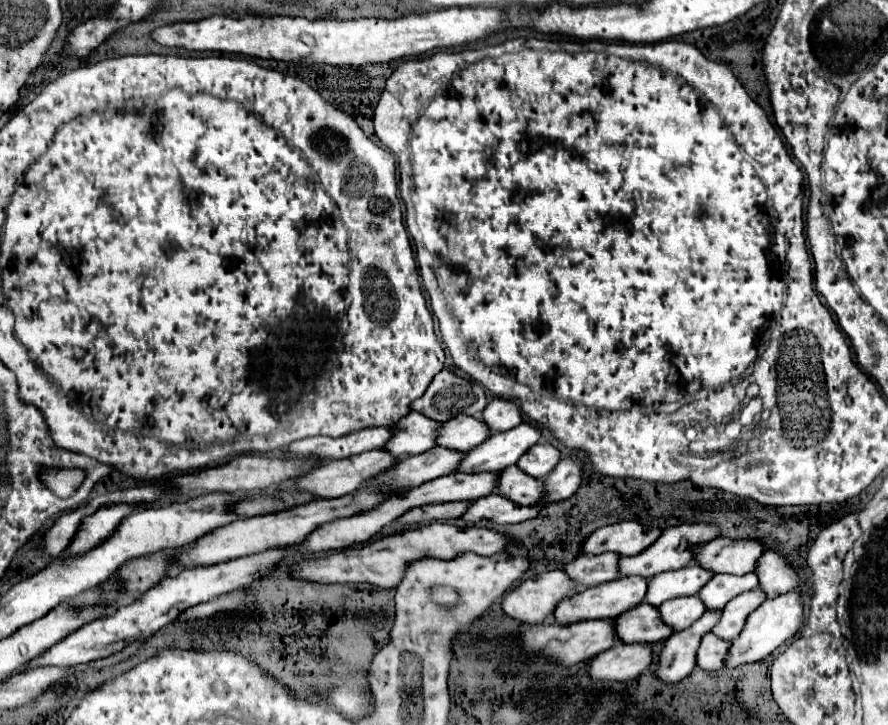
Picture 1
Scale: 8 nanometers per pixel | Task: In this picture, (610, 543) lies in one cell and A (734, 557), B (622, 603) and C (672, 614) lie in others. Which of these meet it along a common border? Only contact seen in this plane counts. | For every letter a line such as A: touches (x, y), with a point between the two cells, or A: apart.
A: apart
B: apart
C: apart

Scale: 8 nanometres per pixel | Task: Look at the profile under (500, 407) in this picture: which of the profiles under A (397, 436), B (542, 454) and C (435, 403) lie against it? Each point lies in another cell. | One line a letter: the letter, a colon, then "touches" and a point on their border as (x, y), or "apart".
A: apart
B: apart
C: touches (483, 408)

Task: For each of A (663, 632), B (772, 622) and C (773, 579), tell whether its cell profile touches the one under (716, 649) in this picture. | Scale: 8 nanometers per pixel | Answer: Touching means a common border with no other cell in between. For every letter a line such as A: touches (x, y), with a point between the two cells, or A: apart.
A: apart
B: touches (725, 654)
C: apart

